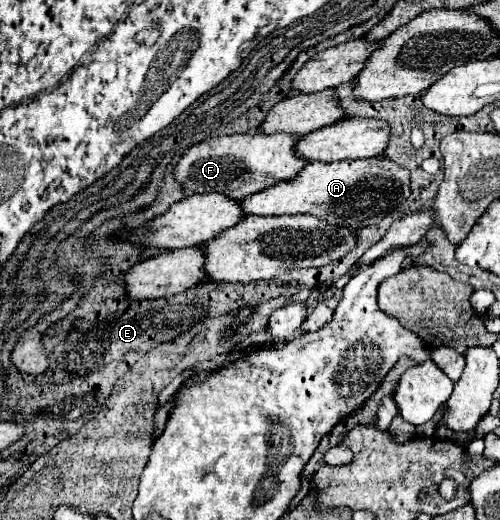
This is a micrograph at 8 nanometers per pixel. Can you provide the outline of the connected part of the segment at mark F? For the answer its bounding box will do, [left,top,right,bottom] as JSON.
[176,133,308,201]

